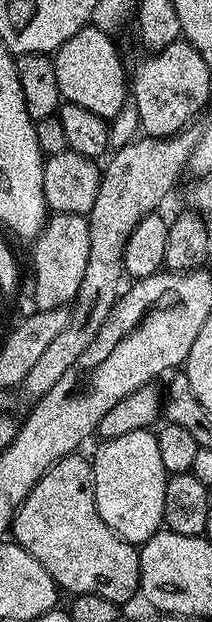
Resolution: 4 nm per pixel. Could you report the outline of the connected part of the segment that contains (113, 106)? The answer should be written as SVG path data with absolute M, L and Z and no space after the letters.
M91 23L76 31L76 35L53 54L56 83L60 83L63 98L84 107L84 111L92 111L92 115L107 119L113 119L128 105L128 69L122 66L122 57L114 40L111 34L100 31Z

